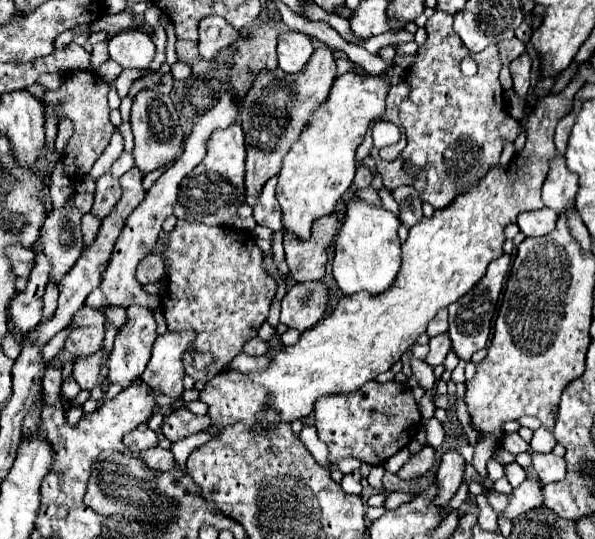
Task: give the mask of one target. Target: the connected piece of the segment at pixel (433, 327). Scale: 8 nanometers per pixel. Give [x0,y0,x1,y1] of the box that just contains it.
[426,308,448,336]

